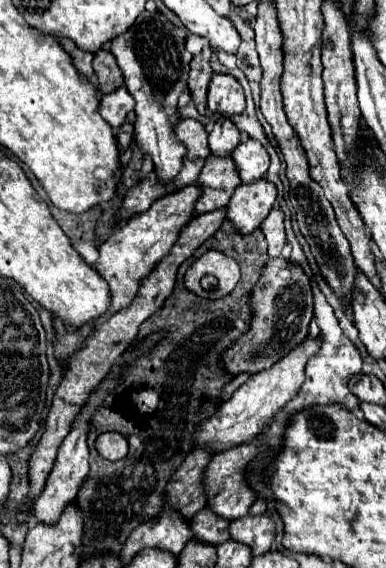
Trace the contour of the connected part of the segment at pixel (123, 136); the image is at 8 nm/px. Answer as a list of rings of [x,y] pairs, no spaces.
[[[129,114],[127,120],[125,120],[125,124],[119,128],[117,142],[119,142],[119,148],[121,150],[127,150],[129,144],[133,142],[133,114]]]

